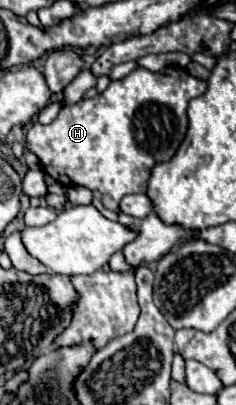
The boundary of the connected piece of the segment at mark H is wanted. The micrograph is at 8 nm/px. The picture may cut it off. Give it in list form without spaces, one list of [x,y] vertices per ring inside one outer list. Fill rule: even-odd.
[[[137,68],[137,70],[133,70],[129,76],[125,76],[123,80],[111,82],[105,92],[101,92],[101,94],[97,94],[97,96],[93,96],[93,98],[83,98],[81,102],[71,104],[71,106],[63,106],[63,108],[59,110],[57,118],[55,118],[51,124],[43,126],[43,124],[35,122],[35,124],[27,130],[27,144],[25,144],[25,146],[27,146],[29,152],[33,152],[33,154],[39,158],[41,168],[43,168],[51,178],[55,178],[59,184],[63,184],[63,186],[73,186],[73,184],[77,184],[77,186],[85,186],[85,188],[89,188],[89,190],[99,190],[99,192],[103,194],[103,206],[105,206],[107,210],[117,212],[117,210],[119,210],[119,200],[121,200],[123,196],[127,196],[127,194],[145,192],[145,190],[147,190],[147,182],[149,182],[149,174],[151,174],[153,166],[155,166],[157,162],[169,162],[169,160],[173,158],[173,154],[179,150],[179,146],[181,146],[181,142],[183,142],[183,138],[185,138],[185,132],[187,132],[187,106],[189,106],[189,100],[201,96],[205,90],[207,90],[207,80],[195,78],[195,76],[187,74],[185,70],[171,70],[171,74],[165,74],[165,72],[151,72],[151,70],[147,70],[147,68]]]

